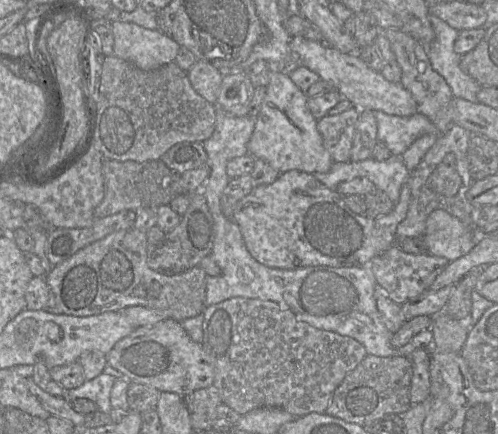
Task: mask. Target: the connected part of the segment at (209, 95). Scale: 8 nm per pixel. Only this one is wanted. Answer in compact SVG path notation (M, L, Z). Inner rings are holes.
M197 60L187 74L193 89L209 103L216 104L224 74L202 60Z

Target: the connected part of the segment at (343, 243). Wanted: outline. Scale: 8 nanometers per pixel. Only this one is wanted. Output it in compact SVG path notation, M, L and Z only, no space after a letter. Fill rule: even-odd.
M290 170L280 173L271 184L253 187L251 192L235 205L233 218L241 231L247 250L264 266L289 270L307 266L367 266L374 257L395 243L397 226L407 215L410 199L407 180L393 209L385 215L371 218L351 211L336 190L327 188L312 174Z

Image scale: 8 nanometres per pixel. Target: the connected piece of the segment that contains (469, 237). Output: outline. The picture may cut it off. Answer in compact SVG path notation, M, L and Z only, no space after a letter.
M436 209L428 215L422 236L427 253L446 258L449 262L470 252L478 238L473 225L465 225L442 209Z

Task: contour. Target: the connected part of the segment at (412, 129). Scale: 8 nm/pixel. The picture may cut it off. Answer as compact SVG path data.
M373 112L377 122L377 141L383 142L392 155L402 155L419 137L439 134L436 126L423 114L411 116Z

